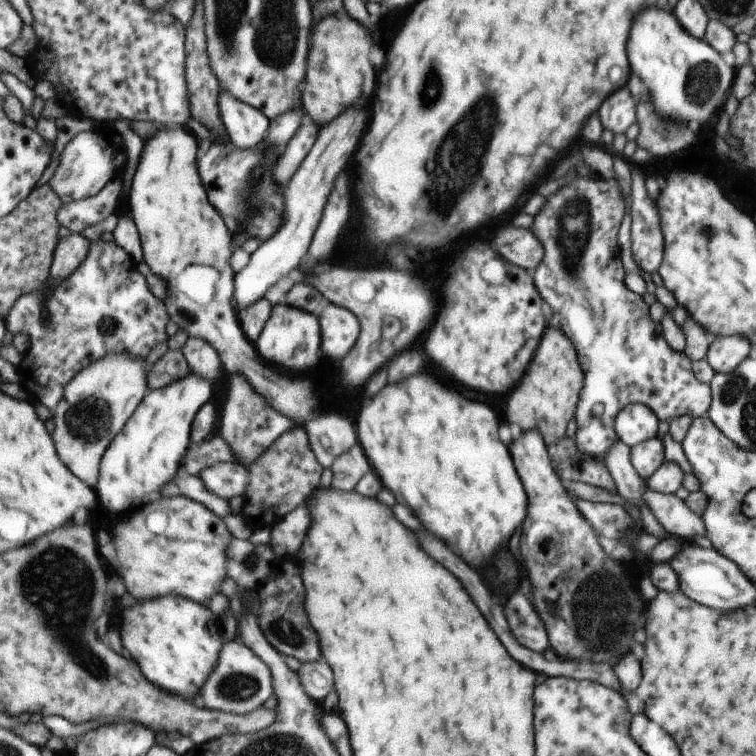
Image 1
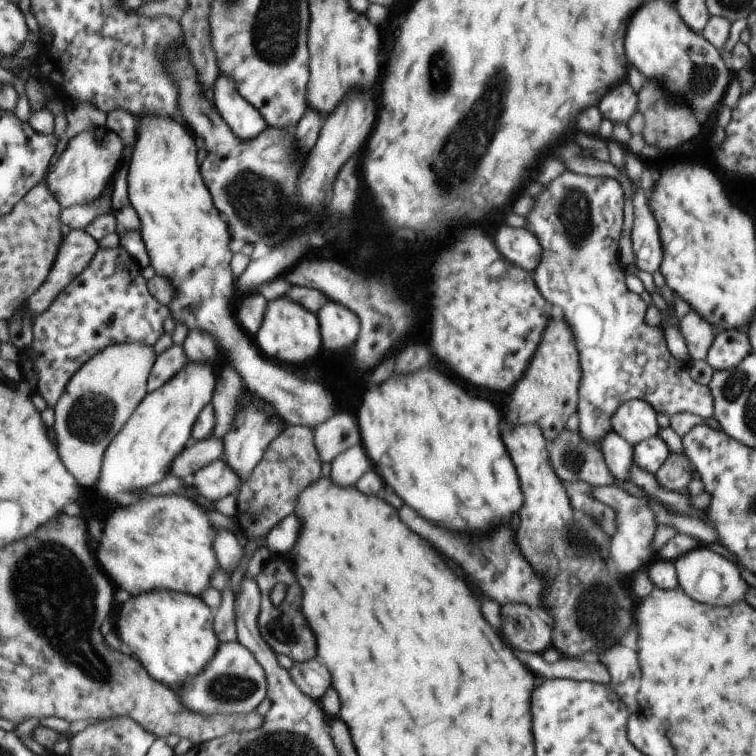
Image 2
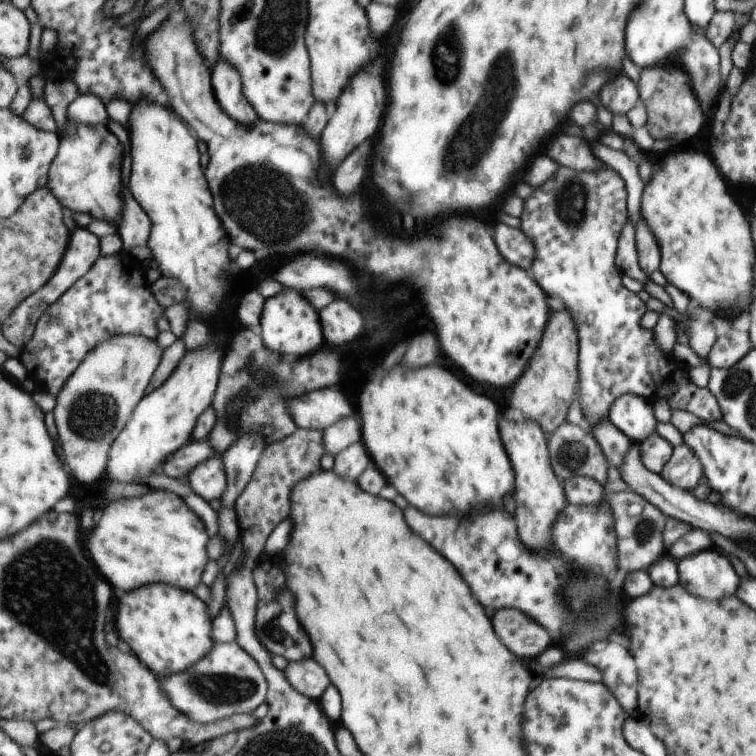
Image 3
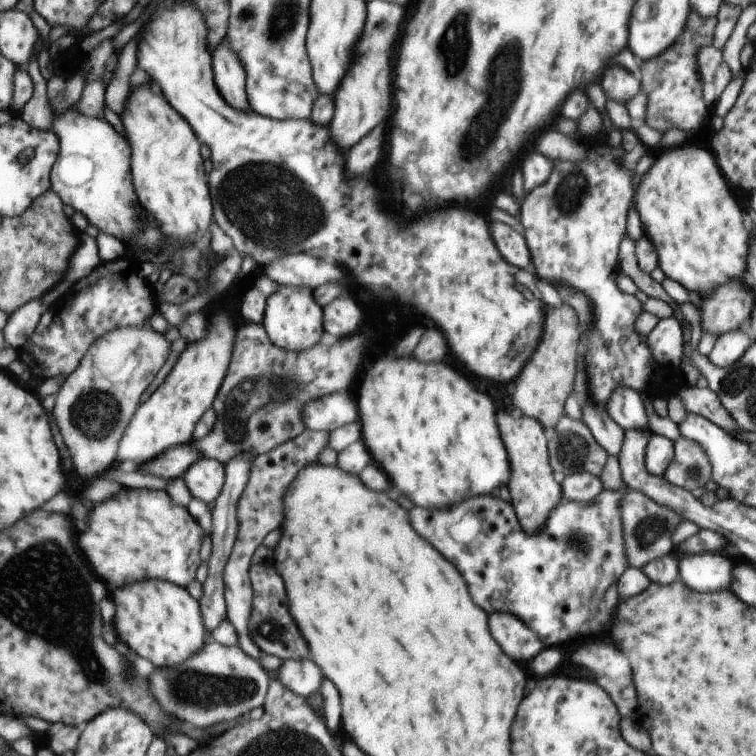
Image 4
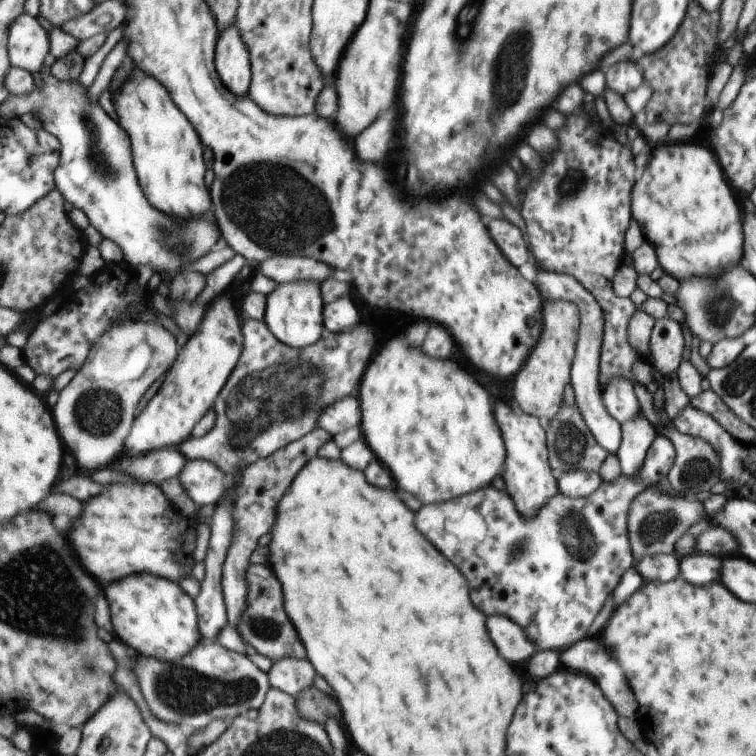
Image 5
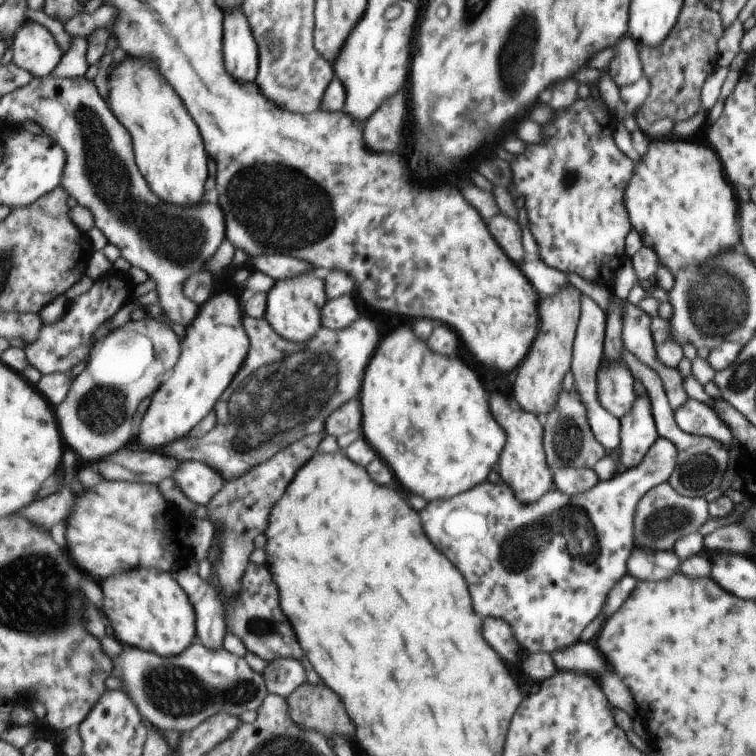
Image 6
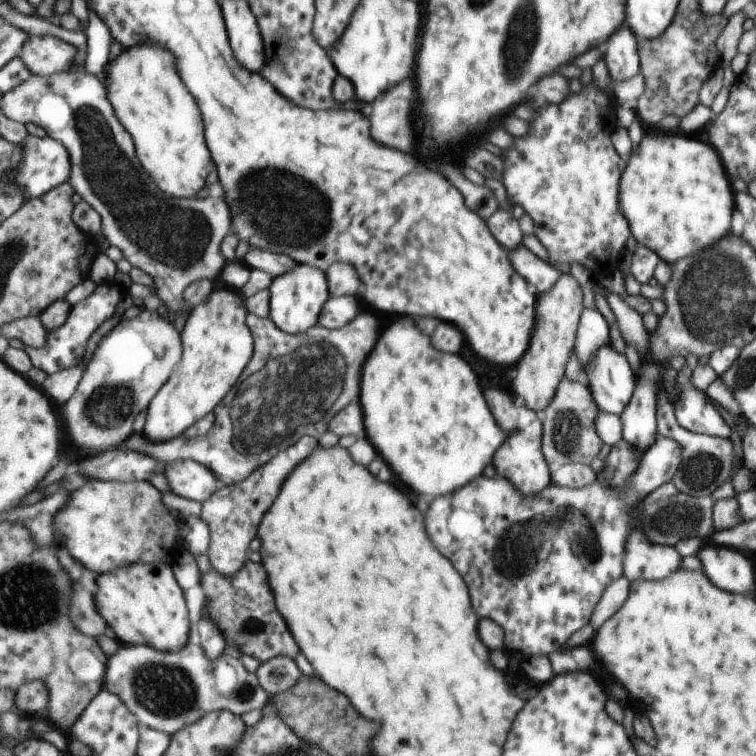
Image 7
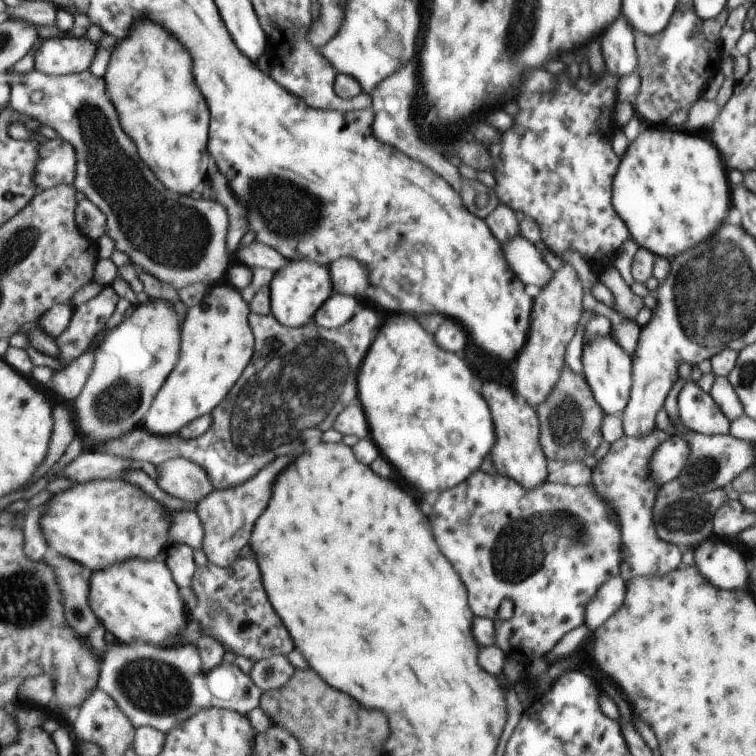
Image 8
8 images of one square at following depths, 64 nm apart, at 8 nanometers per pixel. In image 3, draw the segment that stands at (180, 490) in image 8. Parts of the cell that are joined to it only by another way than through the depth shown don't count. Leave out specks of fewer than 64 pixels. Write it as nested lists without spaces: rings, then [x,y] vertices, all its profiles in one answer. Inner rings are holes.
[[[214,456],[208,462],[202,462],[187,479],[191,488],[206,501],[222,499],[228,486],[228,468],[222,456]]]

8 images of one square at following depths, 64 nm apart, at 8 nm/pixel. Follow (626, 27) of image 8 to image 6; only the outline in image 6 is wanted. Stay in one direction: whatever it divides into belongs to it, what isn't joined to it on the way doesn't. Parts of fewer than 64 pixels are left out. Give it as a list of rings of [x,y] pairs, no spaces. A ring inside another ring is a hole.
[[[630,36],[622,38],[614,46],[614,58],[610,62],[608,74],[618,88],[630,86],[643,76],[643,67],[639,58],[640,47]]]

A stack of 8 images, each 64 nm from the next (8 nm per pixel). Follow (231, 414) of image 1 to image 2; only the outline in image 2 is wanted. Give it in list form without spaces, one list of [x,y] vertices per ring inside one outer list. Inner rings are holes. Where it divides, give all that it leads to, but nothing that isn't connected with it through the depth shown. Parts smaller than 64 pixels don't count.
[[[242,406],[242,412],[240,414],[240,422],[238,422],[238,428],[236,432],[230,432],[228,438],[224,438],[226,444],[226,461],[230,466],[234,466],[234,470],[242,476],[242,480],[245,482],[250,480],[254,470],[258,469],[258,464],[264,459],[266,452],[268,452],[268,446],[276,440],[276,436],[282,434],[284,430],[284,420],[276,420],[274,422],[274,416],[270,418],[266,412],[260,412],[256,410],[254,406],[252,408],[244,408]]]

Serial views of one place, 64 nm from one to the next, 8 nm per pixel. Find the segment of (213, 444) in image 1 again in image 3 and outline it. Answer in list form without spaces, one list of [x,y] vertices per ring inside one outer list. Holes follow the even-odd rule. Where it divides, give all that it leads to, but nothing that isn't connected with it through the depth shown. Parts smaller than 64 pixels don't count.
[[[209,439],[206,441],[194,440],[168,458],[168,462],[164,466],[164,472],[168,476],[172,476],[172,478],[184,478],[184,480],[187,480],[202,462],[208,462],[214,456],[218,456],[218,452],[214,450],[214,446],[212,446],[212,442]]]

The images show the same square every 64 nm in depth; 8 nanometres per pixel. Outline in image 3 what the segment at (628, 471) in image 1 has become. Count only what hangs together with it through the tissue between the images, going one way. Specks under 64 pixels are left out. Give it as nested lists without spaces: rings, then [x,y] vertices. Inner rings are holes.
[[[609,418],[600,420],[591,431],[594,439],[597,440],[601,450],[606,455],[609,466],[614,466],[614,468],[620,470],[620,466],[624,462],[624,456],[626,456],[632,442],[612,425]]]

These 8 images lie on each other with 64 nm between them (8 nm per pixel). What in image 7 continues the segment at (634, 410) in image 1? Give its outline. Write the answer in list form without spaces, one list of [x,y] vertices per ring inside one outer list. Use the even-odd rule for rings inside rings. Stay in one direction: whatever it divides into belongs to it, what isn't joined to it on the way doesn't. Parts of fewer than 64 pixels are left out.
[[[600,346],[586,366],[586,381],[599,410],[621,416],[632,400],[635,375],[627,357],[611,346]]]

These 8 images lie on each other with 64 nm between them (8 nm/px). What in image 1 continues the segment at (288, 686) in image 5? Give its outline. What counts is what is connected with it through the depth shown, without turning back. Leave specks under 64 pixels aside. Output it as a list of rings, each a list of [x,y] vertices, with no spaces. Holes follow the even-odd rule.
[[[324,662],[302,663],[298,674],[301,685],[316,703],[322,704],[323,700],[334,688],[334,674],[332,674],[330,666],[324,664]]]

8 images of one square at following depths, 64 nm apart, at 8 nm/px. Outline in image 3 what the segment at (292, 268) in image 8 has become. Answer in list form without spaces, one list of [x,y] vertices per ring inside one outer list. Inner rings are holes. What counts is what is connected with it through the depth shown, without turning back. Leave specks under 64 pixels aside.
[[[286,288],[286,292],[268,299],[265,314],[263,317],[262,338],[270,352],[276,354],[276,350],[286,356],[310,356],[314,350],[322,346],[325,334],[320,328],[321,318],[318,312],[308,302],[300,291]]]

